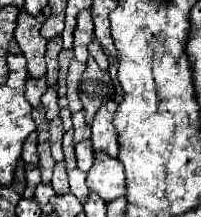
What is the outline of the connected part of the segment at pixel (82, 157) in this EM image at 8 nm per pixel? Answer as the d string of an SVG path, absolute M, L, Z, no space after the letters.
M85 140L85 142L79 142L75 146L75 154L77 154L77 168L83 170L83 172L89 172L89 168L93 166L93 146L91 146L91 140Z

